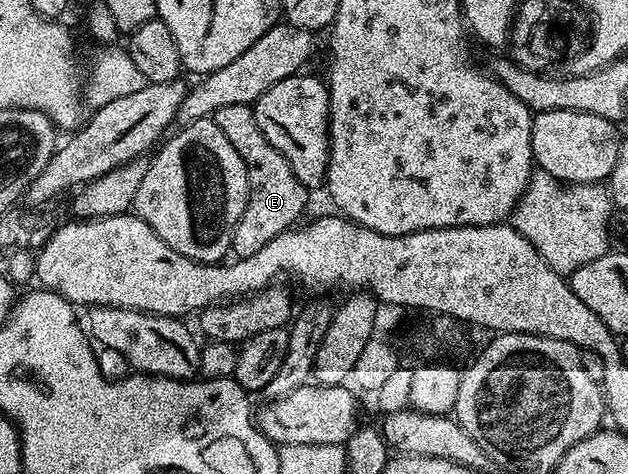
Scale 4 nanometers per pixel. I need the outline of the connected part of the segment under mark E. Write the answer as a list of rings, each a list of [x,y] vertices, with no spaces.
[[[225,105],[218,109],[214,116],[218,129],[226,133],[226,141],[234,145],[238,157],[248,166],[248,200],[246,209],[234,229],[231,254],[236,259],[254,257],[262,245],[270,245],[274,237],[297,226],[300,214],[308,203],[309,188],[294,177],[294,169],[290,169],[290,161],[262,137],[262,129],[258,129],[258,121],[249,105]]]

